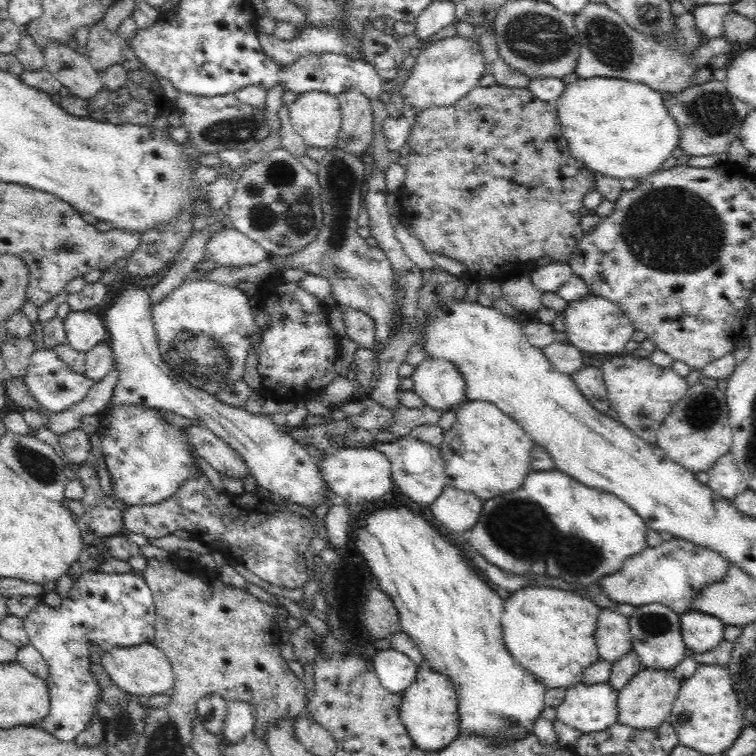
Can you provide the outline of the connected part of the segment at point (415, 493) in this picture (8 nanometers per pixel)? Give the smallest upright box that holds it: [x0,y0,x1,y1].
[365,436,447,508]

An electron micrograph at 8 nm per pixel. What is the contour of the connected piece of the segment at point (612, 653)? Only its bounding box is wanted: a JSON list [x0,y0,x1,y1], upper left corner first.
[595,609,632,663]

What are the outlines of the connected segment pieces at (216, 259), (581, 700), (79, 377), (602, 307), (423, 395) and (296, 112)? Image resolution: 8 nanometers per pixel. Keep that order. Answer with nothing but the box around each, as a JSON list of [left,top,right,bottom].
[[204,225,266,267],[557,682,617,734],[22,349,97,414],[564,295,636,354],[410,358,466,413],[289,92,341,148]]

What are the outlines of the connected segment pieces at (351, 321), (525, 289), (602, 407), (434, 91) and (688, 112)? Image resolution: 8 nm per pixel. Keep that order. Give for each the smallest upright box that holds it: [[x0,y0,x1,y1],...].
[[343,309,378,350],[501,276,543,313],[571,366,611,415],[400,35,486,110],[663,79,752,157]]

